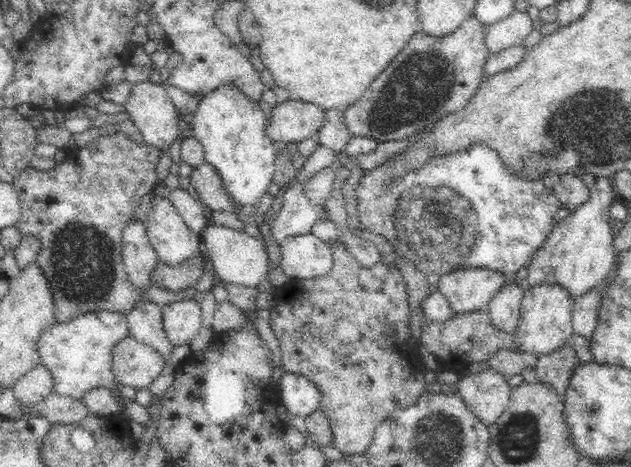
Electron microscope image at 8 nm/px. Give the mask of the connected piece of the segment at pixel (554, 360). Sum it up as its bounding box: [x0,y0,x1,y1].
[535,342,581,400]

